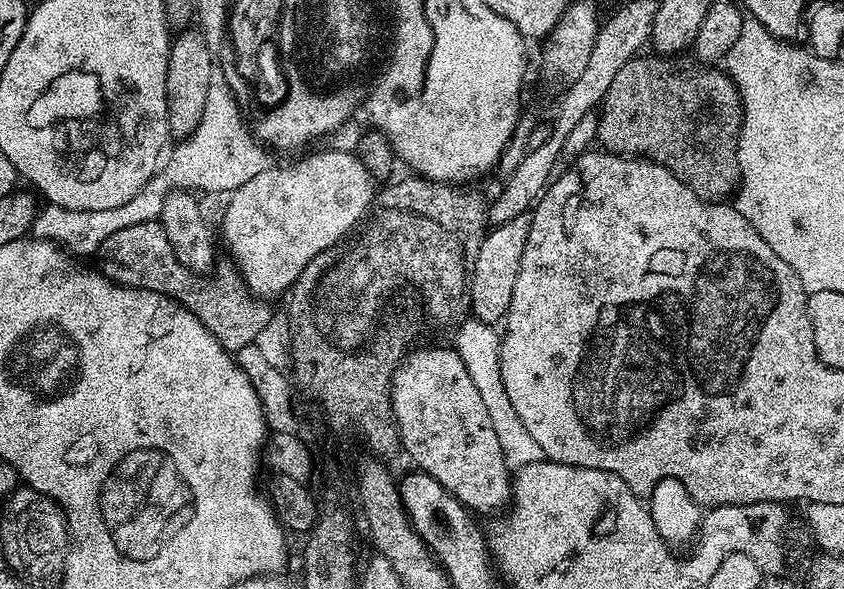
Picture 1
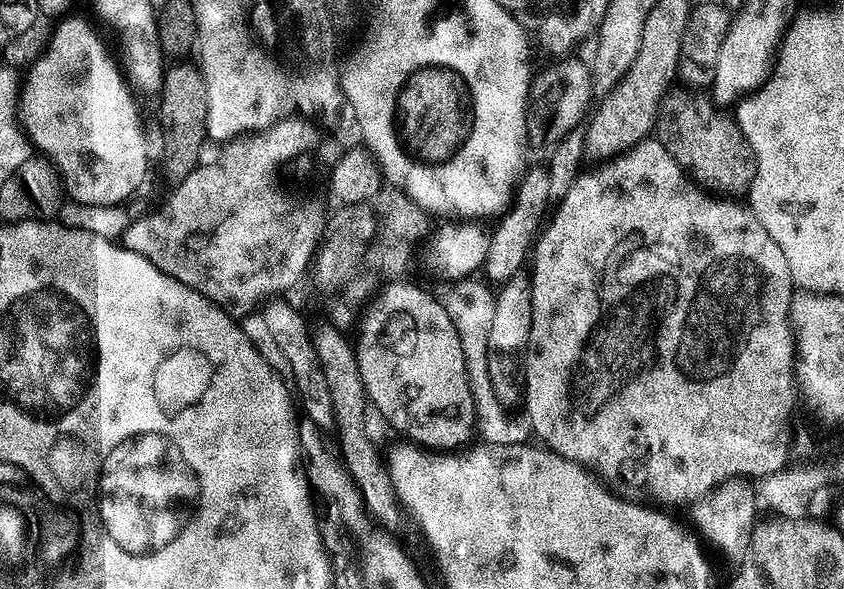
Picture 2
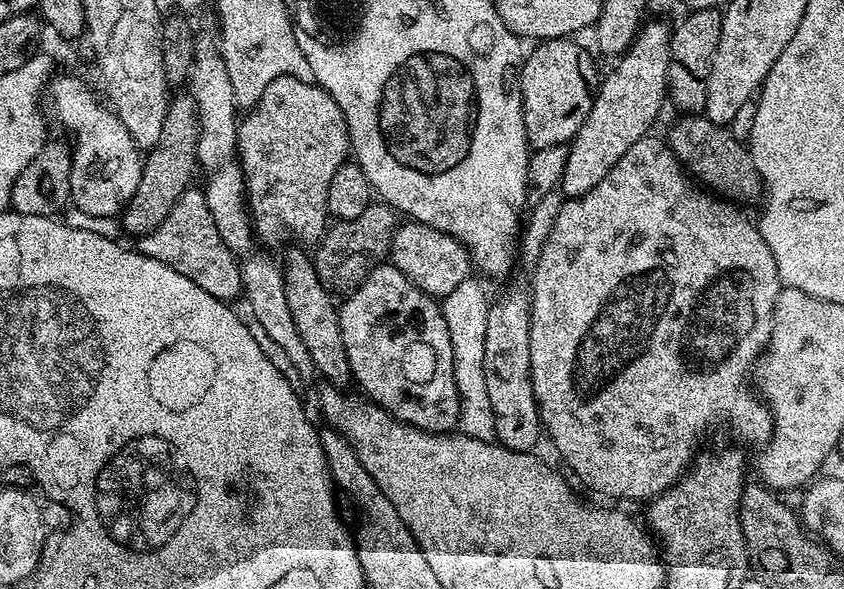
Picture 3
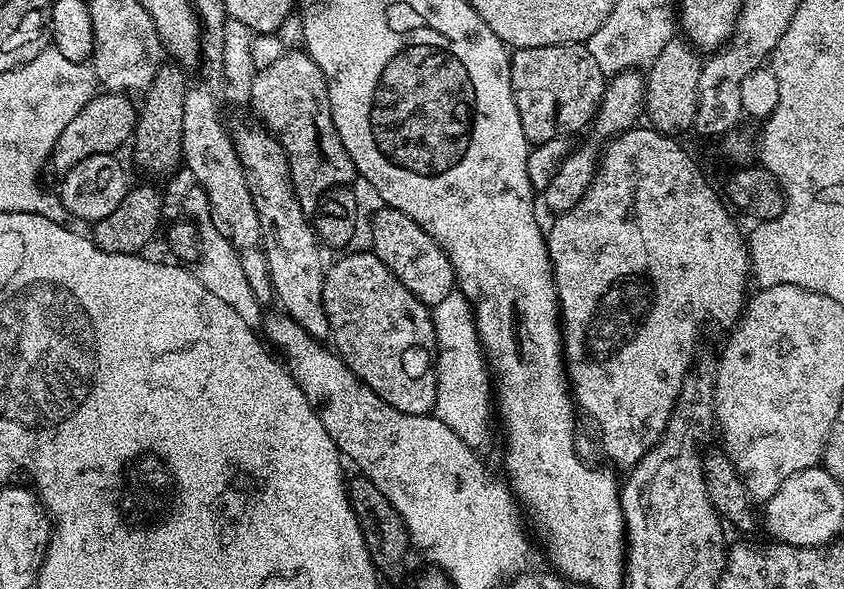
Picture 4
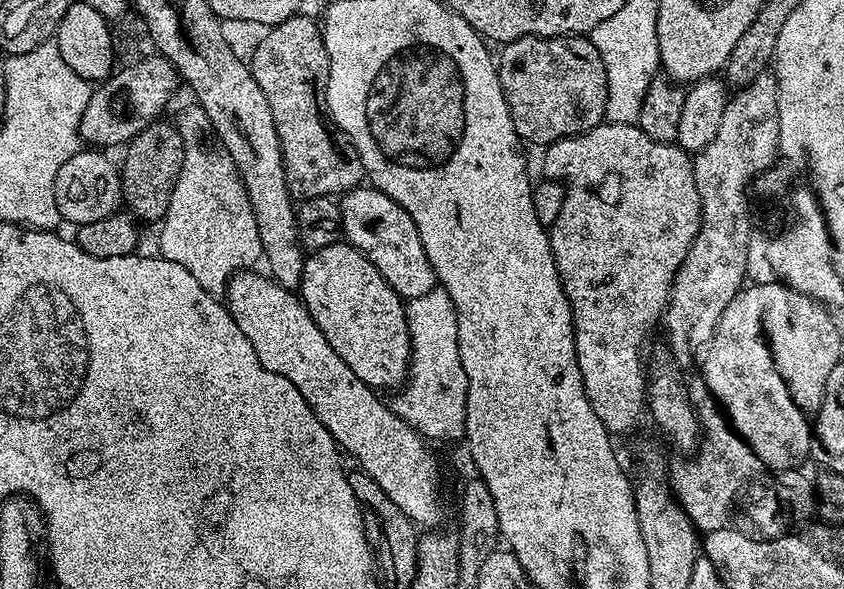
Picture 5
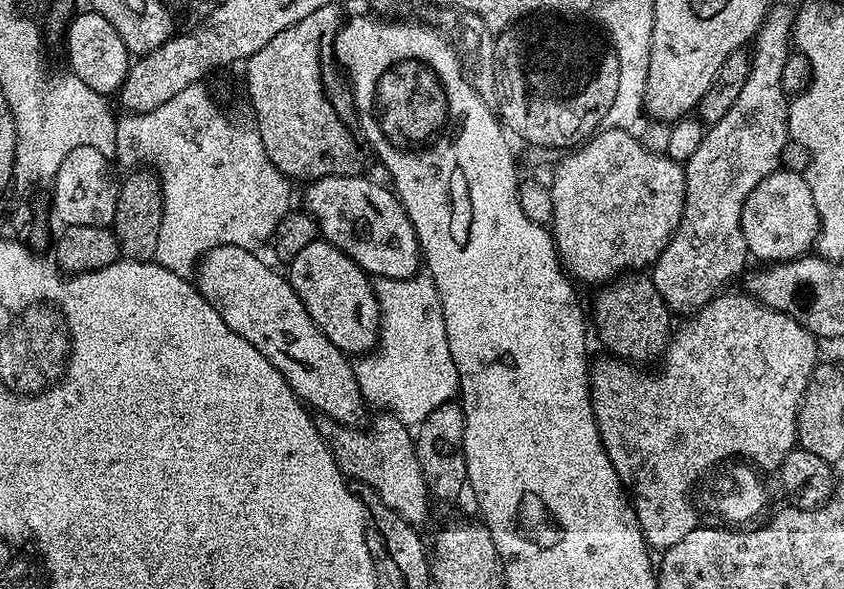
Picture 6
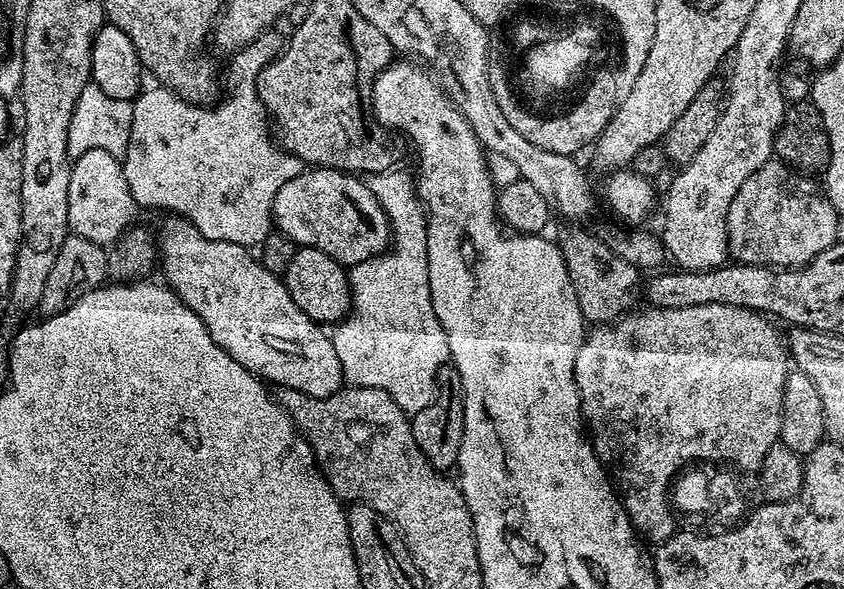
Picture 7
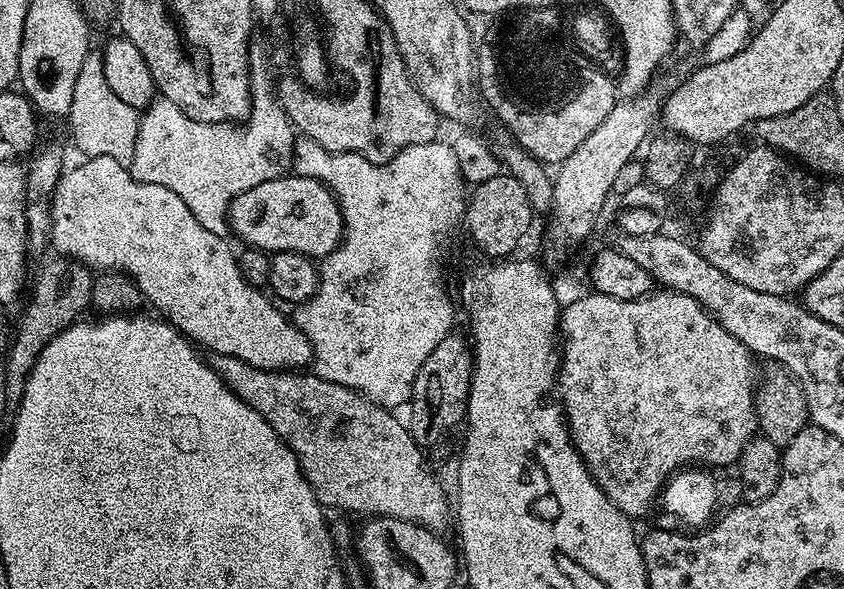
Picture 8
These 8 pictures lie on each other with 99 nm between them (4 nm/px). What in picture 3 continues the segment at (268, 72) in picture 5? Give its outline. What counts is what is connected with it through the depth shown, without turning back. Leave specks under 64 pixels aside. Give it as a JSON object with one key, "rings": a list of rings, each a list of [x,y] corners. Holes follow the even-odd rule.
{"rings":[[[283,76],[274,78],[274,82],[266,86],[260,101],[245,116],[248,117],[245,120],[243,117],[236,129],[236,158],[244,171],[246,207],[259,239],[263,243],[265,240],[268,244],[276,244],[283,238],[284,228],[289,228],[300,240],[319,241],[330,224],[330,182],[350,156],[344,111],[324,88],[299,76]]]}

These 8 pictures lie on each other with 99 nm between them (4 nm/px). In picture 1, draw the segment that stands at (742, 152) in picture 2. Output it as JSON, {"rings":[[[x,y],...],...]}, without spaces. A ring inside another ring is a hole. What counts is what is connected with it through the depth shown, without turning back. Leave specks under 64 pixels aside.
{"rings":[[[637,54],[628,60],[618,74],[614,74],[614,82],[606,90],[602,107],[599,109],[599,124],[597,126],[596,140],[599,147],[605,152],[615,152],[622,156],[634,156],[646,160],[652,160],[660,164],[670,174],[674,174],[685,186],[699,196],[701,200],[709,202],[724,202],[737,191],[740,183],[740,167],[738,166],[738,142],[740,141],[740,127],[744,125],[744,103],[740,100],[740,89],[736,87],[732,77],[727,72],[716,66],[701,64],[695,58],[669,58],[663,54],[651,54],[644,56]]]}

